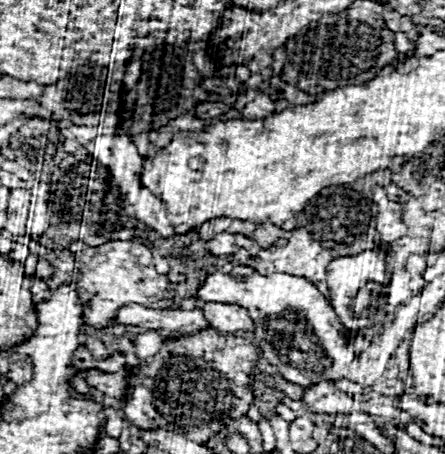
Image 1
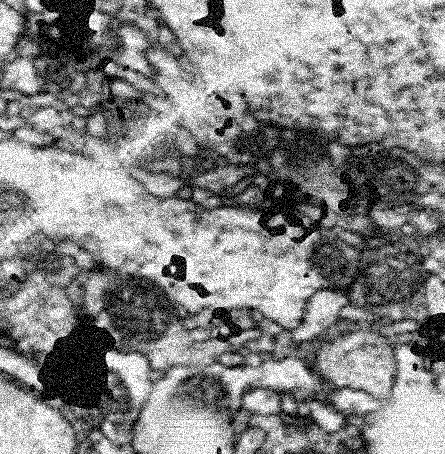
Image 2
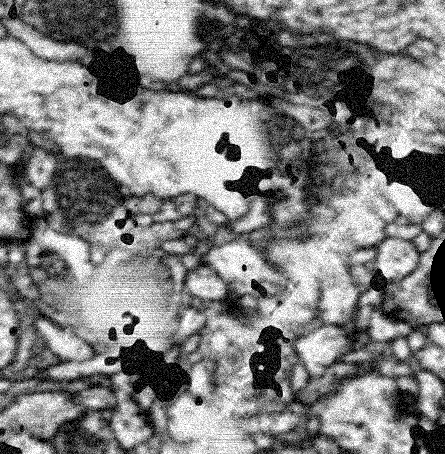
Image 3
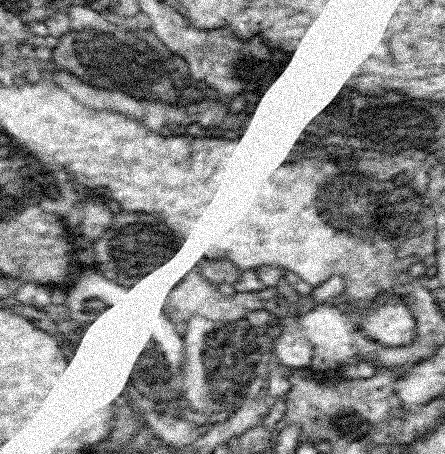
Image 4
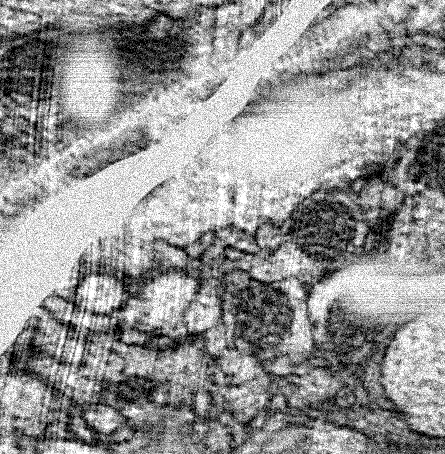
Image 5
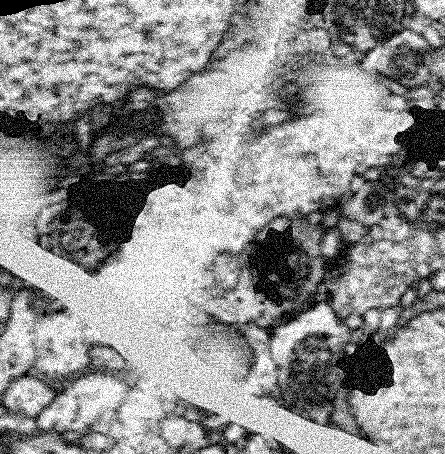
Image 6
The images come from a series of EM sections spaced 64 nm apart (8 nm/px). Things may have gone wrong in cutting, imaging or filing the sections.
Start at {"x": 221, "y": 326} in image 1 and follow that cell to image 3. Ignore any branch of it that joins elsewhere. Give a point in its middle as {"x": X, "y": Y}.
{"x": 202, "y": 283}

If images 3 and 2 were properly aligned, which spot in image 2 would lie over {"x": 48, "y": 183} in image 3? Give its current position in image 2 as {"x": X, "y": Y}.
{"x": 103, "y": 303}

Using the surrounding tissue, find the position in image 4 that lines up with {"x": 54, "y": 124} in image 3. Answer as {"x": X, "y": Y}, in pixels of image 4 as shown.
{"x": 111, "y": 181}

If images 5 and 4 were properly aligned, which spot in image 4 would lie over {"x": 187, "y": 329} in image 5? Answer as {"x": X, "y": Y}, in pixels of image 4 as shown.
{"x": 310, "y": 363}

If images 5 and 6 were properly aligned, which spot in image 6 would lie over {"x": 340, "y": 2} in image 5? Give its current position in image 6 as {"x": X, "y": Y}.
{"x": 305, "y": 25}

